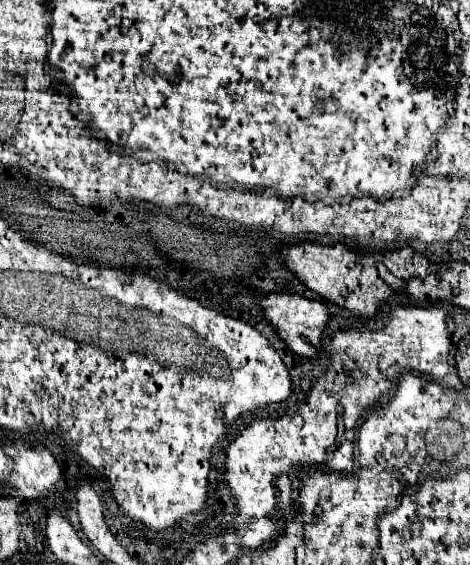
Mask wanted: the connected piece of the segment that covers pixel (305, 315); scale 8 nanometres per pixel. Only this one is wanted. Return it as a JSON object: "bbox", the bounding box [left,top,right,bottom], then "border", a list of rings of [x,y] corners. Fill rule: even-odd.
{"bbox":[259,293,331,357],"border":[[[271,293],[265,299],[259,299],[259,305],[265,309],[267,319],[273,323],[273,327],[279,331],[281,339],[287,343],[287,347],[299,355],[305,357],[319,357],[321,355],[321,339],[323,329],[331,321],[331,311],[321,301],[311,301],[295,293]]]}

